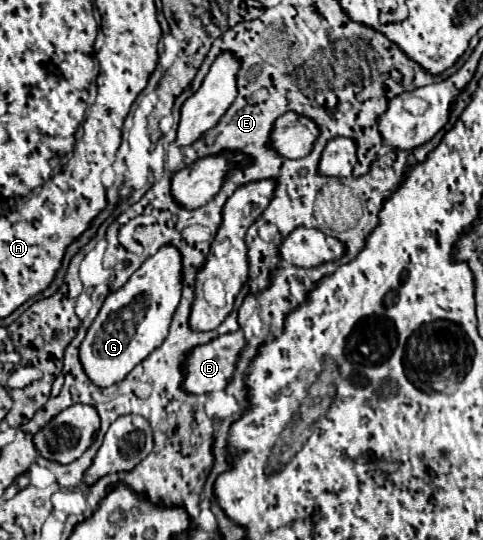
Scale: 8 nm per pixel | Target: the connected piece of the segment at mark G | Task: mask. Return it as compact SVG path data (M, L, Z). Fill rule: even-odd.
M163 246L155 256L147 258L119 290L105 298L97 318L89 326L87 336L79 346L81 366L95 386L107 388L121 382L151 354L151 350L161 346L163 338L167 338L171 314L179 304L179 278L183 278L179 252L173 246Z

